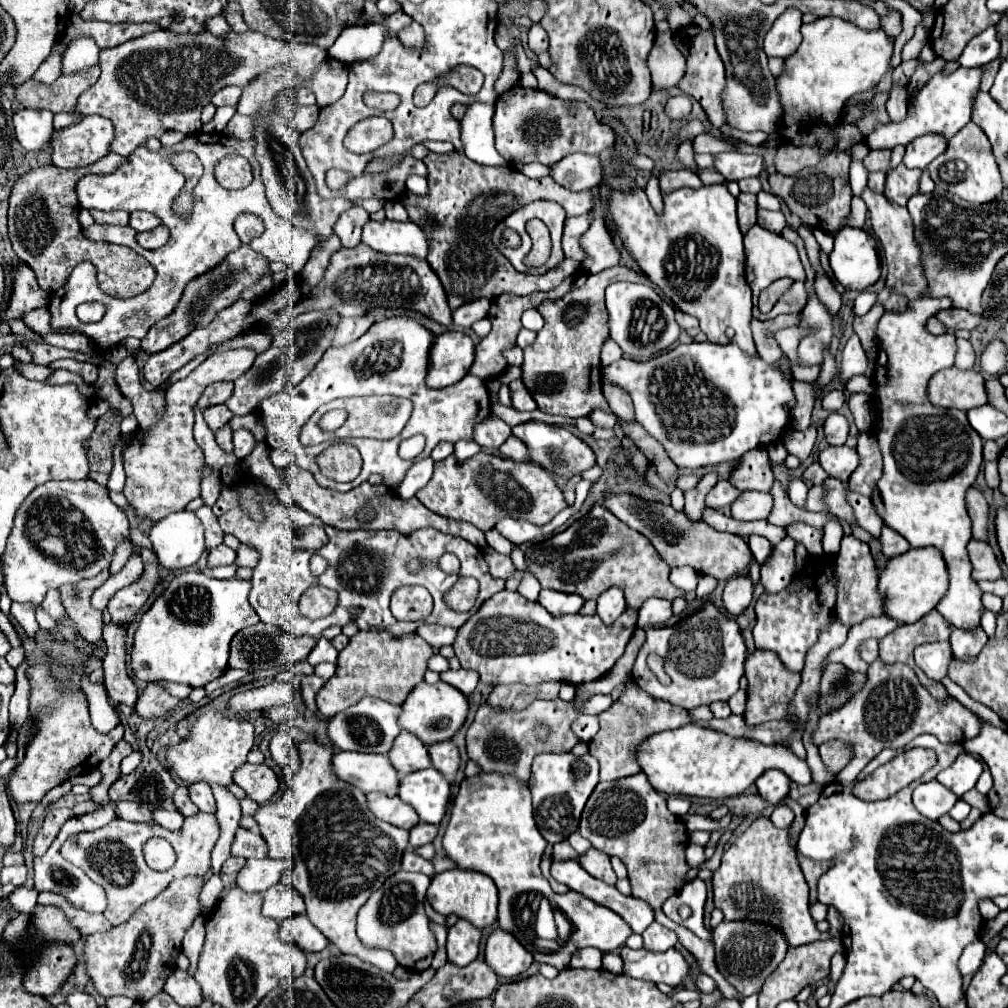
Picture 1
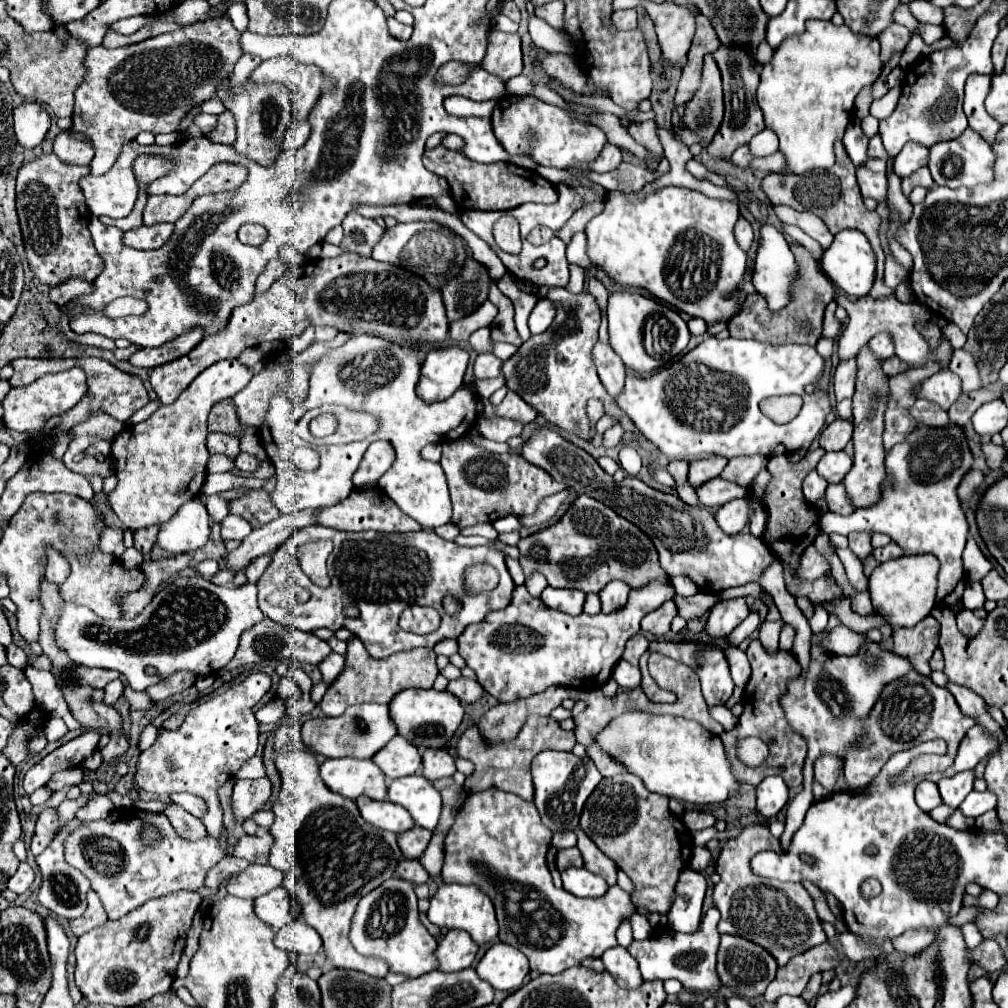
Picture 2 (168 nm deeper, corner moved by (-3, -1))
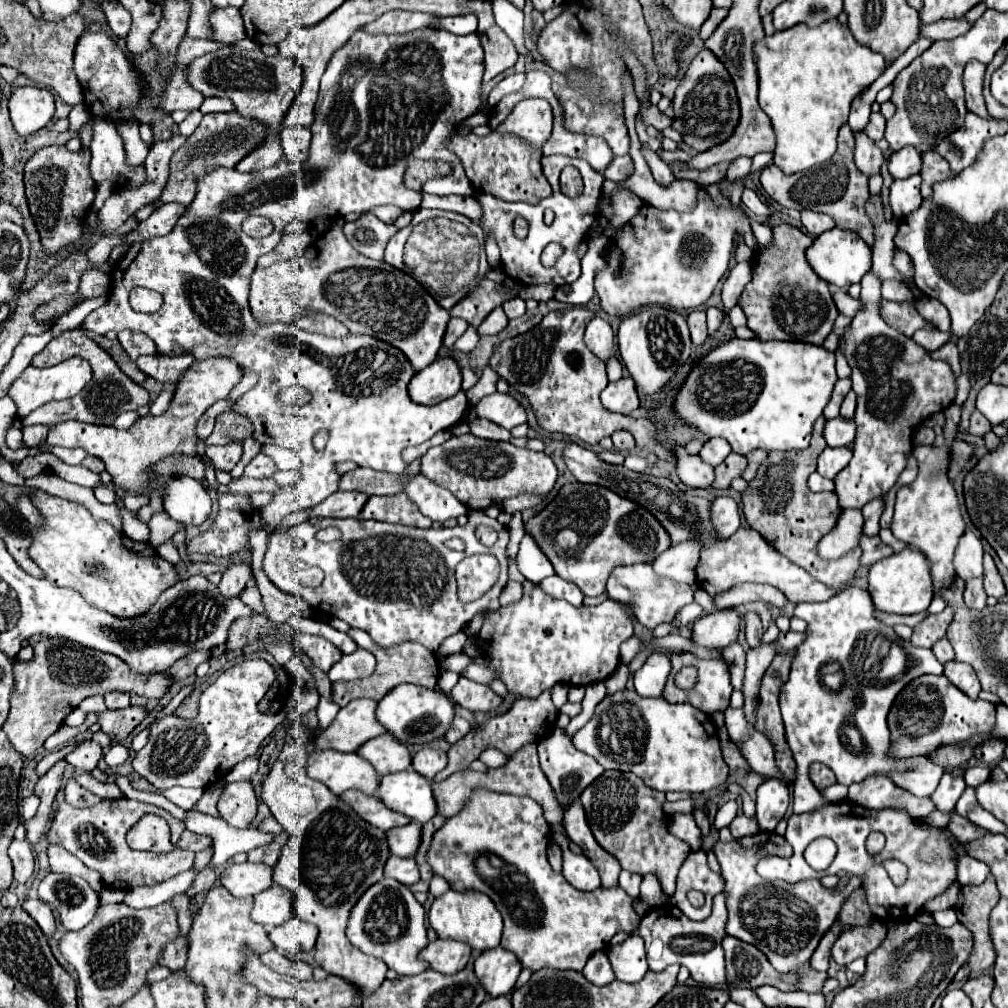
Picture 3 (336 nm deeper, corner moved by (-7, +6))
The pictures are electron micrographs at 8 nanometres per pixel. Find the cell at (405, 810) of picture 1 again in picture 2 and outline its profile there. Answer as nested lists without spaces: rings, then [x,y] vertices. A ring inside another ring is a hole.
[[[358,797],[356,805],[366,821],[374,827],[394,833],[404,833],[414,827],[414,819],[402,805],[394,805],[390,801],[374,801],[370,797]]]

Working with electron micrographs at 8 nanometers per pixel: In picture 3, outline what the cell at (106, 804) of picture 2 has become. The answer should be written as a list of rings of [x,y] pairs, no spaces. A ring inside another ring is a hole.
[[[68,778],[66,780],[66,786],[64,786],[64,792],[66,792],[66,802],[76,806],[76,808],[86,808],[86,806],[94,806],[100,802],[100,798],[92,792],[88,792],[86,788],[74,784],[74,778]]]

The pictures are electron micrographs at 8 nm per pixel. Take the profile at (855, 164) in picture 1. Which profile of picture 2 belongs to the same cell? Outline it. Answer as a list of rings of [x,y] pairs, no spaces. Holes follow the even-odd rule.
[[[858,121],[850,123],[850,129],[846,129],[846,137],[842,139],[842,143],[844,143],[844,147],[848,151],[848,157],[852,159],[854,167],[862,167],[868,161],[868,155],[866,155],[868,139],[864,137]]]

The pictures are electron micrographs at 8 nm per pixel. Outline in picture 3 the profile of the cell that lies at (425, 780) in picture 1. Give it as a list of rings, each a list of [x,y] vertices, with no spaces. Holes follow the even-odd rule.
[[[412,768],[398,774],[382,776],[374,796],[386,808],[406,814],[420,824],[428,822],[436,814],[436,800],[430,782]]]

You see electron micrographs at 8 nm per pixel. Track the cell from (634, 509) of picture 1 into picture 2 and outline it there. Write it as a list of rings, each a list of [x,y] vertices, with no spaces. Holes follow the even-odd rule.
[[[538,427],[524,443],[520,455],[548,471],[556,481],[572,487],[576,493],[584,493],[602,501],[620,517],[640,527],[654,541],[664,571],[670,577],[690,577],[700,591],[716,593],[728,587],[740,587],[750,581],[758,581],[762,569],[772,563],[772,553],[764,541],[750,533],[726,535],[704,507],[688,507],[678,495],[660,493],[642,483],[638,477],[626,477],[626,485],[618,485],[608,473],[602,471],[592,455],[566,441],[552,429]]]

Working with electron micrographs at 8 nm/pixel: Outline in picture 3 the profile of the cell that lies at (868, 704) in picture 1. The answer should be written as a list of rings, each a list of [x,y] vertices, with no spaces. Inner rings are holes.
[[[920,676],[912,680],[894,700],[888,714],[892,732],[894,756],[932,756],[938,748],[948,744],[962,744],[974,736],[984,736],[994,730],[994,704],[984,700],[970,700],[944,676]]]

